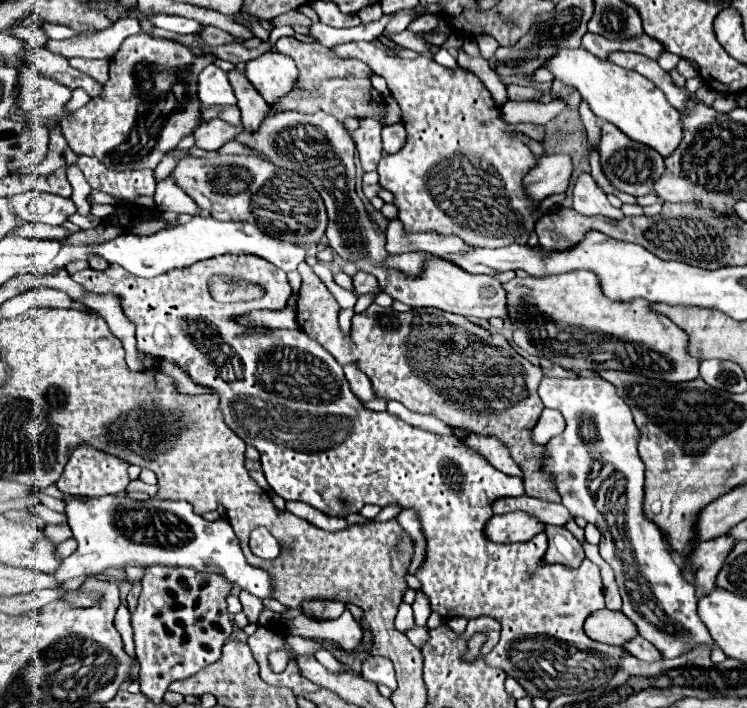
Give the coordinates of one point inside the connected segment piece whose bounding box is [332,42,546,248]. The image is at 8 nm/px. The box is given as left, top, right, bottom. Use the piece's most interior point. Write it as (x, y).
(460, 173)

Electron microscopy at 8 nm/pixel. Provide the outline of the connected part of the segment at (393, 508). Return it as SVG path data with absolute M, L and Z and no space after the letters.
M398 504L384 506L384 508L382 508L382 512L374 518L374 522L386 522L386 520L390 520L390 518L396 518L400 512L402 512L402 510L400 510L400 506L398 506Z

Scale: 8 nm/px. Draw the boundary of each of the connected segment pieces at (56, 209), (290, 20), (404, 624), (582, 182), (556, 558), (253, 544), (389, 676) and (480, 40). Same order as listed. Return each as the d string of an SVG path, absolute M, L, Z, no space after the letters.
M28 192L28 194L20 194L20 200L16 200L14 210L20 218L26 216L28 218L26 222L30 222L30 218L36 218L36 222L60 226L72 214L76 214L76 204L72 202L72 198L62 198L44 192Z
M292 10L292 12L288 12L288 14L282 14L282 16L278 16L276 20L272 20L276 26L284 26L284 24L302 24L302 26L310 26L312 24L312 20L310 18L306 18L304 14L300 14L298 10Z
M402 602L400 604L400 610L398 610L398 616L396 616L396 628L400 632L406 632L408 628L414 626L414 618L412 618L412 606Z
M580 174L574 186L574 210L584 216L604 216L610 220L622 220L622 210L614 208L600 186L592 180L590 174Z
M546 526L546 536L550 540L550 546L546 552L546 562L578 566L584 560L584 550L582 550L580 542L566 528Z
M258 527L250 534L250 550L262 560L274 560L280 552L280 544L269 530Z
M368 656L362 662L362 672L360 672L366 680L374 682L374 684L386 684L390 690L396 688L396 674L394 674L394 664L392 660L384 658L384 656Z
M480 35L475 38L480 54L482 58L486 58L486 60L490 60L492 56L494 56L494 52L496 52L496 48L498 48L498 44L496 44L496 40L492 38L492 36L488 35Z

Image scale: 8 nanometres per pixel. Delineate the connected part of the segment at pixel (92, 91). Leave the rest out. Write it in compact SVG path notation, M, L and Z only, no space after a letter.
M42 48L42 50L32 52L32 58L30 58L30 60L32 60L32 64L36 66L36 70L38 70L42 76L46 76L46 78L50 78L50 80L56 80L56 82L68 86L70 90L82 88L82 90L86 90L86 94L88 94L90 98L100 96L102 84L96 82L96 80L92 80L92 76L88 76L88 74L72 68L64 56L52 54L50 50Z

